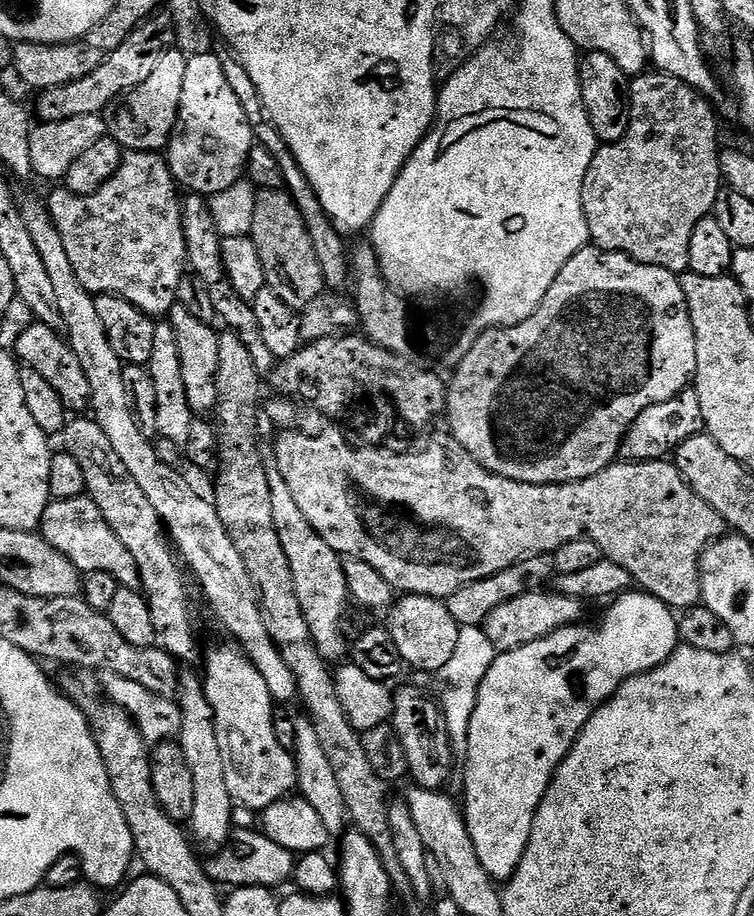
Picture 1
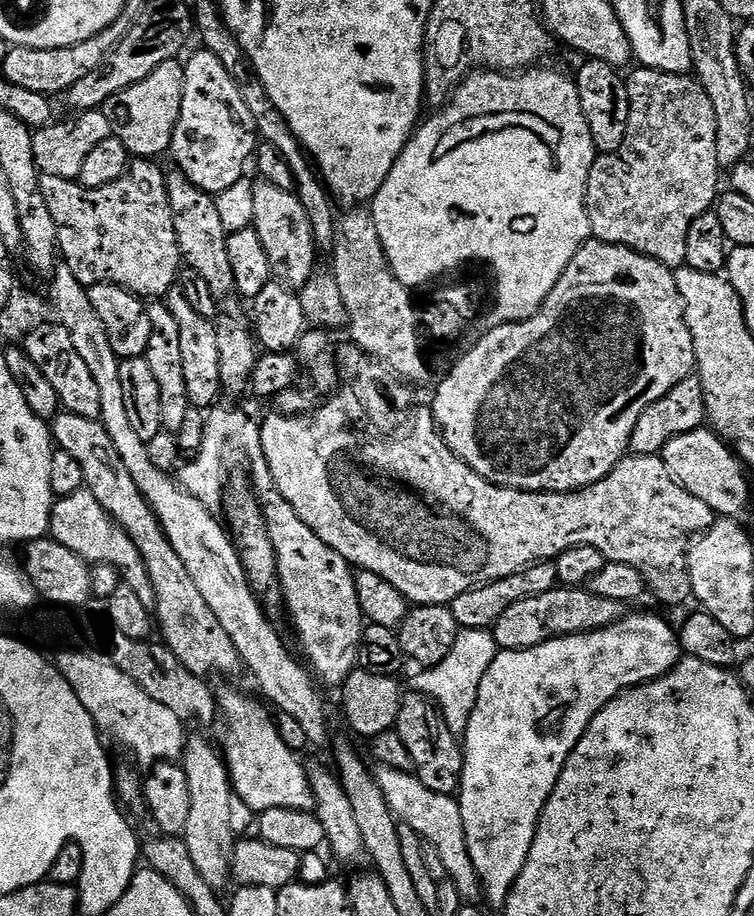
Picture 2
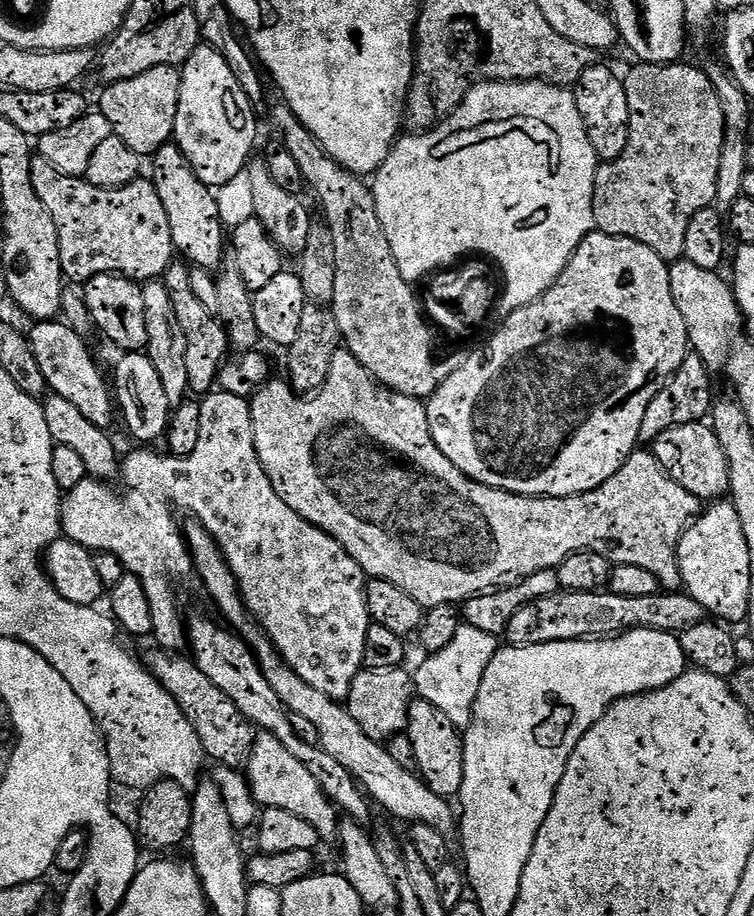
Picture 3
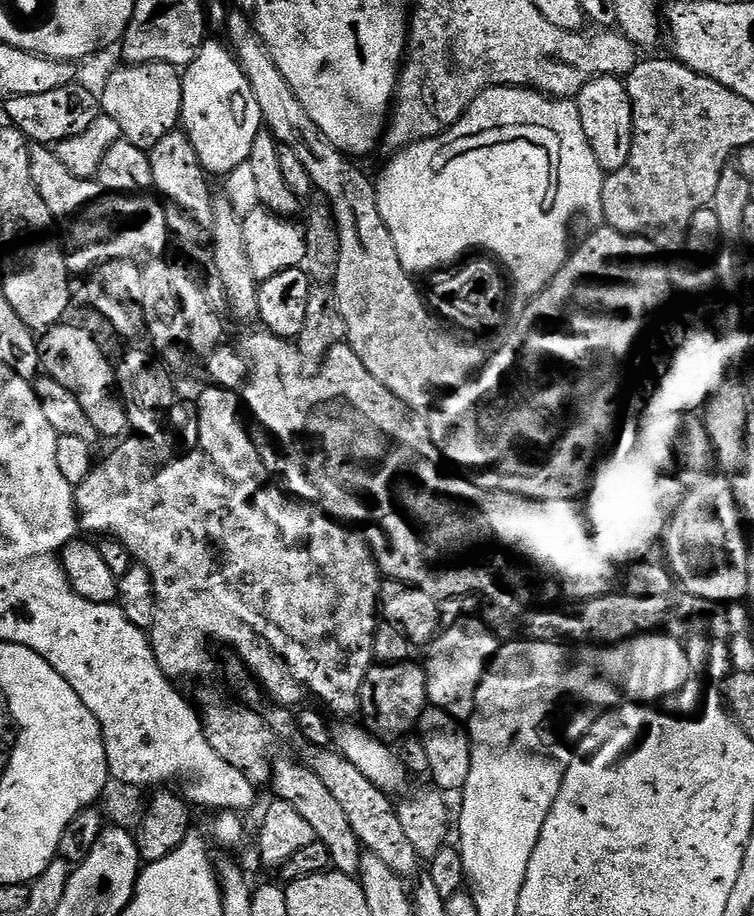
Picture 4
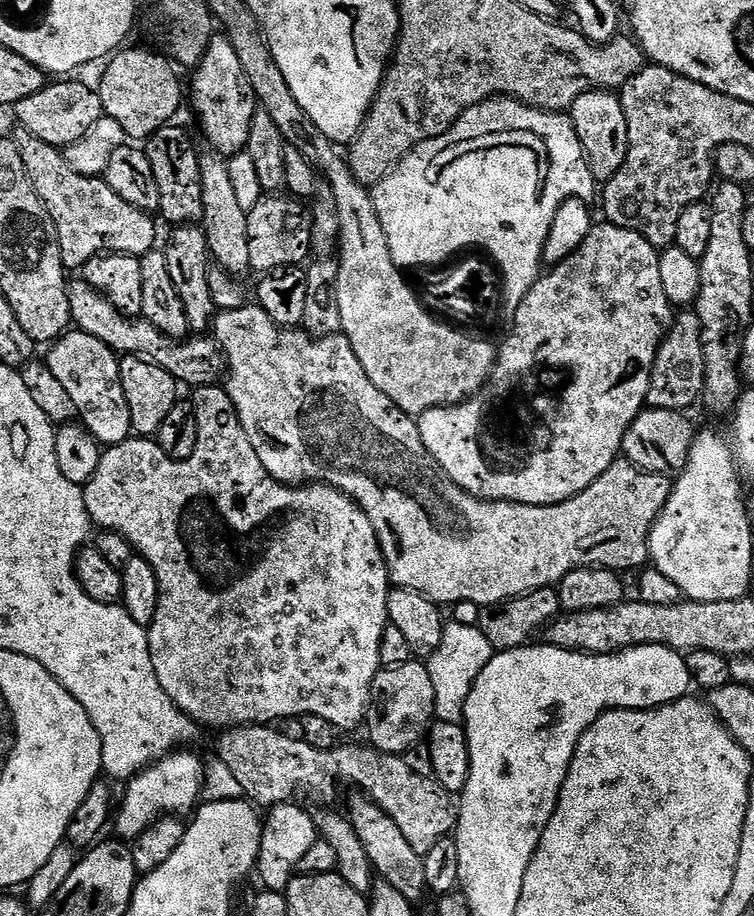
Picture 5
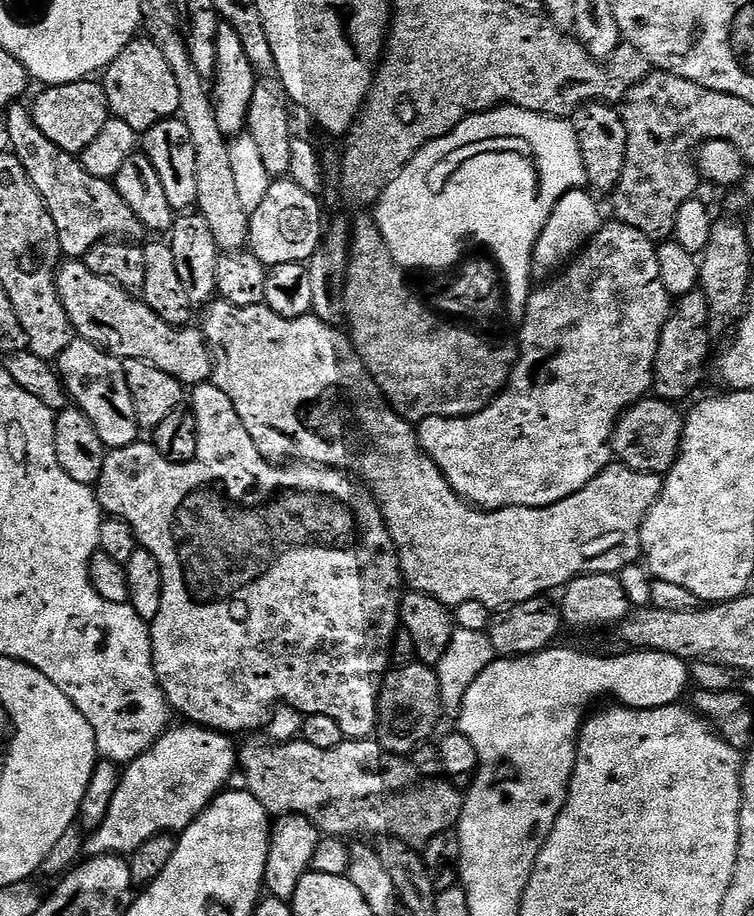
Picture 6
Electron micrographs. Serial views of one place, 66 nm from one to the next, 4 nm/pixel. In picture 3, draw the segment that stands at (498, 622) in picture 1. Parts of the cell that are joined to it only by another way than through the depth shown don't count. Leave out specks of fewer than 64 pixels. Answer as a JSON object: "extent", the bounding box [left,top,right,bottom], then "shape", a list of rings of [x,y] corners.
{"extent":[506,590,706,648],"shape":[[[563,590],[538,598],[530,606],[522,606],[506,633],[509,645],[525,648],[550,642],[570,642],[571,640],[591,640],[618,636],[632,628],[649,628],[679,634],[688,627],[706,620],[704,607],[687,592],[661,590],[658,594],[649,594],[647,598],[625,598],[623,594],[614,594],[607,590],[594,592],[565,592]]]}

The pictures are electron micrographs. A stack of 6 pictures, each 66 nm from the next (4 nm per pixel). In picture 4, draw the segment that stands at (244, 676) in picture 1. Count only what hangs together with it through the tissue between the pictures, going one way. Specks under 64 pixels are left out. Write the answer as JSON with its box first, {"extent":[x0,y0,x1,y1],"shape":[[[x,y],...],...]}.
{"extent":[270,759,362,876],"shape":[[[277,759],[272,765],[270,788],[276,791],[275,799],[285,800],[294,806],[294,810],[298,810],[298,814],[302,814],[302,818],[306,818],[306,822],[310,822],[316,839],[322,842],[322,846],[326,846],[332,859],[331,867],[335,871],[356,876],[360,870],[362,849],[354,830],[350,830],[350,821],[346,819],[338,801],[330,795],[330,790],[326,790],[322,778],[315,776],[303,763],[292,760]]]}

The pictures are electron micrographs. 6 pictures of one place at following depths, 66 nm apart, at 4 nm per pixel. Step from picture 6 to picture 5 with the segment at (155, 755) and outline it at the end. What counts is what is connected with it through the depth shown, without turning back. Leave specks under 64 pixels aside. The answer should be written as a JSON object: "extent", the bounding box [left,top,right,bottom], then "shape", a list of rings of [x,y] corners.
{"extent":[114,750,206,842],"shape":[[[177,750],[144,769],[127,781],[124,801],[119,801],[114,812],[114,828],[121,841],[134,842],[161,816],[191,813],[201,803],[206,775],[205,761],[200,761],[192,750]]]}

